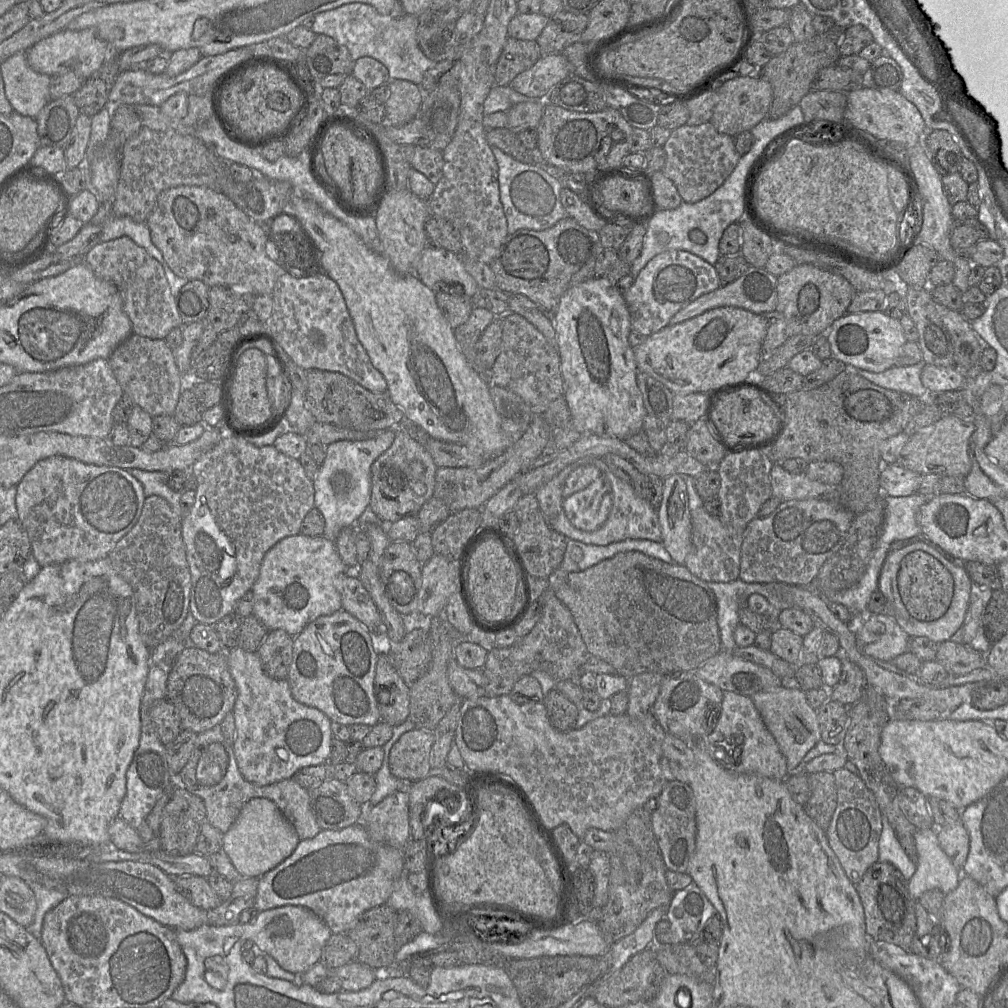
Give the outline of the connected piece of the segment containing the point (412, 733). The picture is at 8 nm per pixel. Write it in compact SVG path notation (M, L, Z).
M415 728L403 733L390 750L391 774L405 783L414 783L431 774L429 756L433 742L431 730Z

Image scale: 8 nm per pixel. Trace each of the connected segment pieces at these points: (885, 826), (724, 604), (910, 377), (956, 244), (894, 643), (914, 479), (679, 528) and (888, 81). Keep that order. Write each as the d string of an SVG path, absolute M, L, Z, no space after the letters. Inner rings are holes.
M882 815L882 831L879 840L878 861L887 862L896 867L908 882L916 871L916 865L908 857L899 843L893 828Z
M740 579L731 582L708 582L717 600L717 623L720 632L722 650L732 651L737 647L734 641L734 630L740 624L739 610L753 593L765 597L772 612L779 612L792 607L773 592L771 583L746 583Z
M921 361L910 366L893 366L886 371L875 373L846 364L846 372L857 374L882 388L929 399L929 392L921 382L921 372L925 365Z
M977 217L954 220L950 230L950 245L954 253L964 259L971 259L976 245L988 239L988 230Z
M853 615L847 625L855 634L858 648L867 656L891 662L908 651L911 637L892 615Z
M883 464L880 472L880 487L885 496L905 497L917 492L922 476L899 464Z
M680 475L663 480L663 498L656 510L661 527L661 543L675 564L683 565L691 549L692 538L687 487Z
M880 55L870 62L862 76L862 87L898 91L902 82L900 66L889 56Z

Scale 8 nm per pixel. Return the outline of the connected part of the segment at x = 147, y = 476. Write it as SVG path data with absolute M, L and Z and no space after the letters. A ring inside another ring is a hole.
M130 468L127 470L141 482L146 497L157 495L164 498L172 510L181 518L182 525L183 512L180 505L182 492L176 491L168 486L168 473L162 471L147 471L138 468Z

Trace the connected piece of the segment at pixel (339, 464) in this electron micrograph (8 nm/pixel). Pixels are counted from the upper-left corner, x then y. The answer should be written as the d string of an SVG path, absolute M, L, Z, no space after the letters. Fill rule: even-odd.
M388 429L371 439L362 441L340 440L330 443L325 447L325 460L318 467L312 479L314 487L314 507L323 515L323 536L325 538L335 542L343 528L355 526L360 515L370 504L370 467L392 445L394 438L395 429ZM337 472L345 472L350 478L349 490L344 494L336 494L331 483L332 476Z

